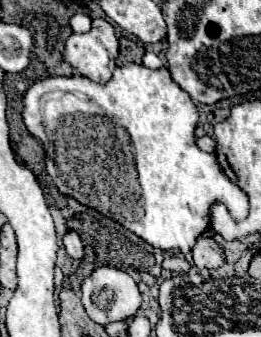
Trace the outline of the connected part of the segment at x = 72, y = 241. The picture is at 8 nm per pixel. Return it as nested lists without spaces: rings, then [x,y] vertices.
[[[67,230],[65,238],[63,238],[63,244],[65,244],[69,256],[73,256],[73,258],[81,258],[81,254],[83,254],[83,252],[81,252],[81,250],[83,250],[83,244],[81,244],[81,240],[77,238],[77,234],[75,234],[73,230]]]

